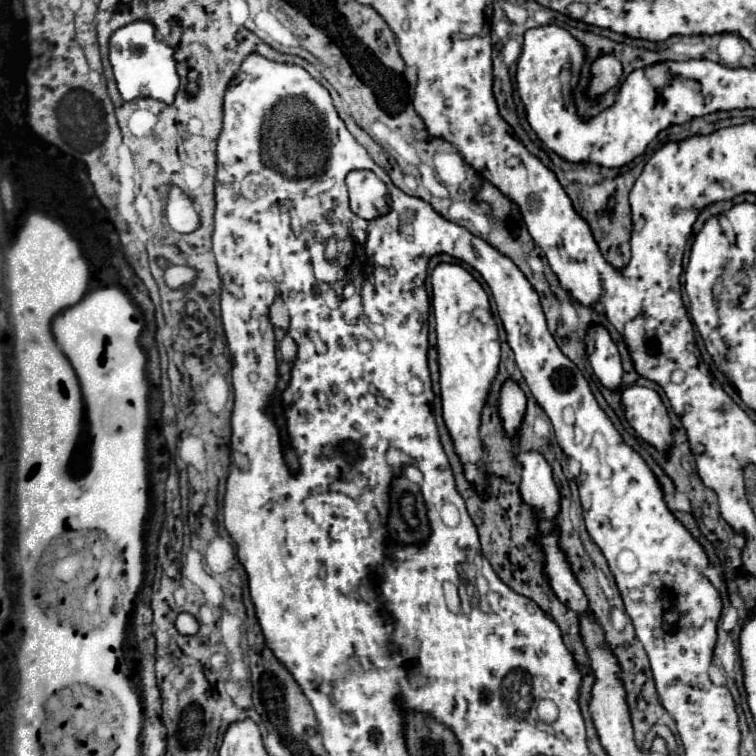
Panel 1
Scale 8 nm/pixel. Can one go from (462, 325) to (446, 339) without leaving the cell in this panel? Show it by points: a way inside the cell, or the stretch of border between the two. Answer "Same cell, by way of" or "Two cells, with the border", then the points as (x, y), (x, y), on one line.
Same cell, by way of (457, 338)

